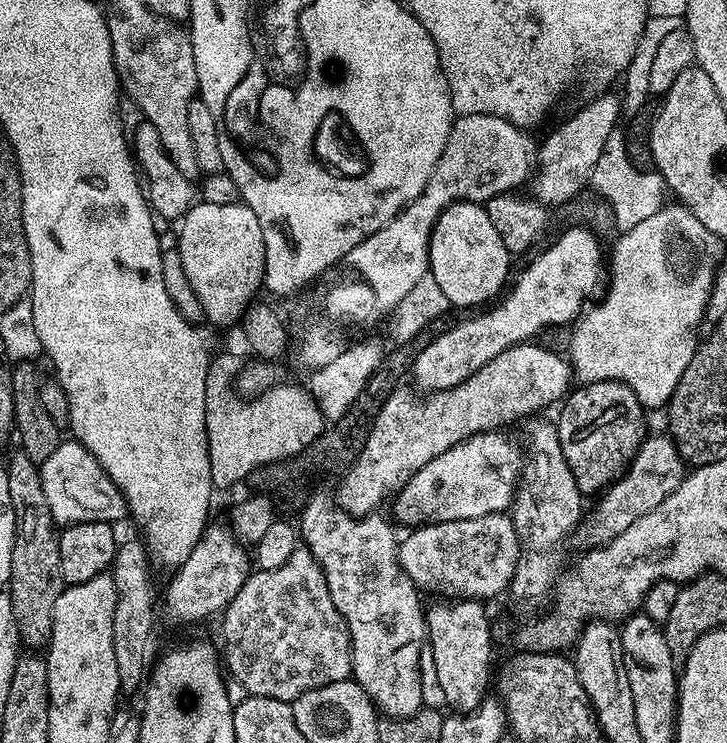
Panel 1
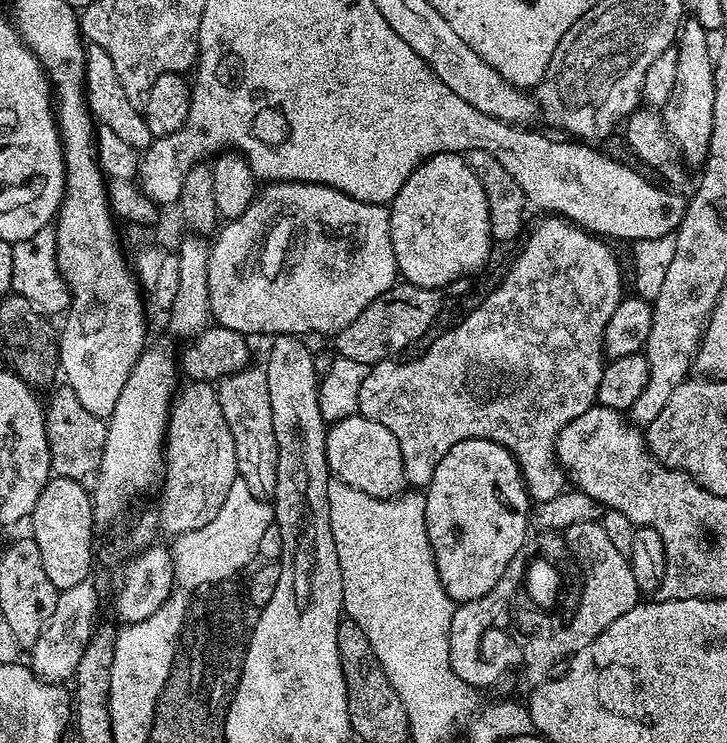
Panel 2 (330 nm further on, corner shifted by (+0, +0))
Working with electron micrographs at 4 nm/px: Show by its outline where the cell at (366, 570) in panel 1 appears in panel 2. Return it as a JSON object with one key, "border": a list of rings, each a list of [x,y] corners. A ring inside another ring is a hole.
{"border":[[[246,367],[241,372],[224,377],[215,385],[215,389],[222,414],[226,414],[230,434],[234,434],[237,477],[250,486],[256,498],[271,501],[276,481],[278,446],[274,442],[274,414],[270,410],[270,386],[266,382],[266,371],[263,367]]]}

